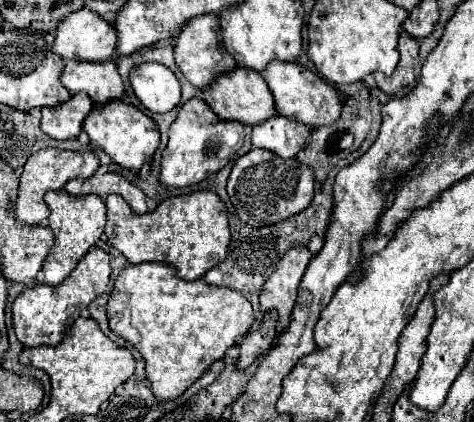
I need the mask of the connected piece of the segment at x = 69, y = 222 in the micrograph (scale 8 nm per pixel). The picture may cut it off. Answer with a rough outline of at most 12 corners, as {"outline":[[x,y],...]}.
{"outline":[[46,192],[56,244],[44,280],[60,284],[98,242],[98,194]]}

